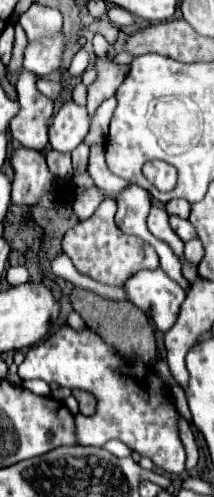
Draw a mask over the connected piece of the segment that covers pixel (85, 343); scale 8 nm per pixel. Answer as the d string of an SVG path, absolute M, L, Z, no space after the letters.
M62 326L26 352L24 362L18 366L18 376L22 380L40 378L48 384L88 390L98 398L94 416L75 415L80 446L104 446L108 440L120 440L168 474L180 476L186 470L186 454L178 438L178 412L168 404L168 386L160 378L150 376L150 370L142 364L126 364L96 332L76 332L70 326Z

